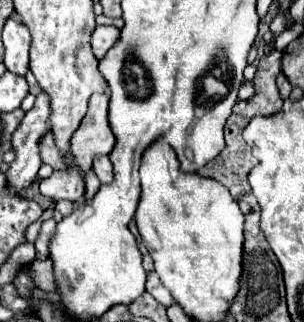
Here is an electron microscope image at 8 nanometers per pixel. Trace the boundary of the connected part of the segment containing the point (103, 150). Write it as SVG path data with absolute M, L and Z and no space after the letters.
M92 95L86 117L70 139L70 151L78 167L88 173L98 155L110 155L114 149L114 135L108 125L108 95Z

